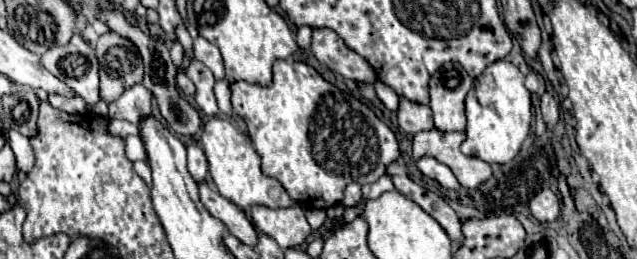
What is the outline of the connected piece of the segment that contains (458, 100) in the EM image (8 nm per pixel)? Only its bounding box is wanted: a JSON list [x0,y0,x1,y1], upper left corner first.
[431,64,473,132]

